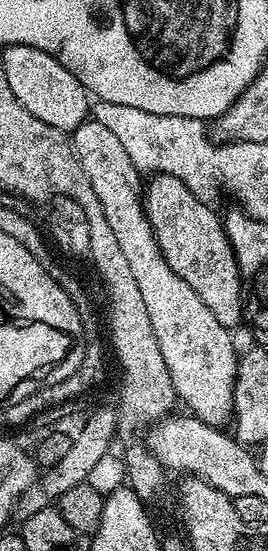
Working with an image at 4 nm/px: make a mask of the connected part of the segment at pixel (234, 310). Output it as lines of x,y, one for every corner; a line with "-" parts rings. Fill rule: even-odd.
169,174
149,177
142,194
144,211
148,213
148,222
152,225
158,248
178,276
198,292
202,304
214,312
218,324
235,328
244,313
244,292
240,280
240,269
232,251
230,240
224,231
221,215
215,214
207,206
201,195
190,192
182,180

